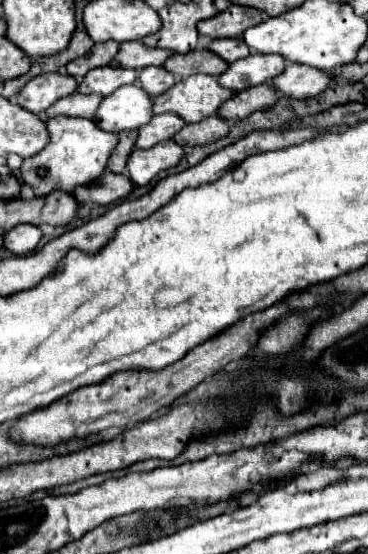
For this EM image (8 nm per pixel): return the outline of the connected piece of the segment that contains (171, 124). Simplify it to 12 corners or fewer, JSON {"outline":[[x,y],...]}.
{"outline":[[174,113],[154,115],[138,129],[136,147],[150,149],[184,127]]}

